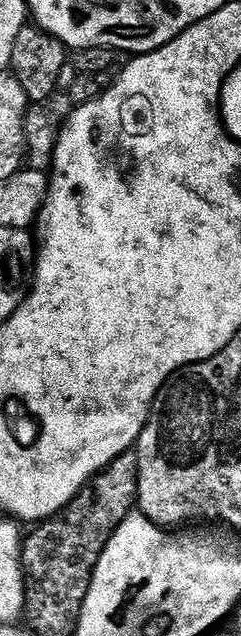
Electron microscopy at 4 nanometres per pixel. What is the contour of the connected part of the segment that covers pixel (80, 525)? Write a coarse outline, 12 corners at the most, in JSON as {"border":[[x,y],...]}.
{"border":[[134,450],[23,541],[27,585],[85,601],[139,498]]}

